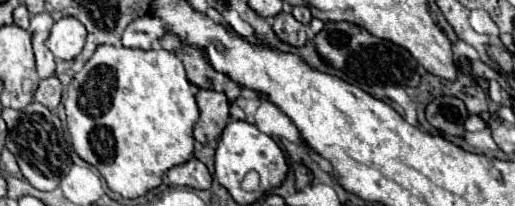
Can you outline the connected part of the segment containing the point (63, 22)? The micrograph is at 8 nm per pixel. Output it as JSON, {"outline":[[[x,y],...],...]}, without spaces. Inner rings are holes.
{"outline":[[[62,17],[52,25],[46,45],[54,53],[54,57],[72,61],[82,51],[84,41],[86,41],[86,27],[74,17]]]}

